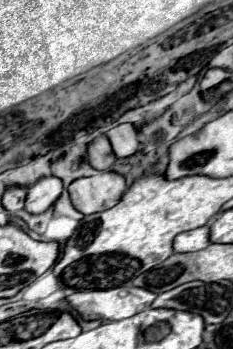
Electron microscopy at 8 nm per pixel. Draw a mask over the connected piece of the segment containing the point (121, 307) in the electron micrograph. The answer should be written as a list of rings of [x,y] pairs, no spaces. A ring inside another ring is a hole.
[[[118,288],[78,290],[68,296],[68,302],[82,314],[86,320],[124,320],[154,302],[156,294],[146,288]]]

